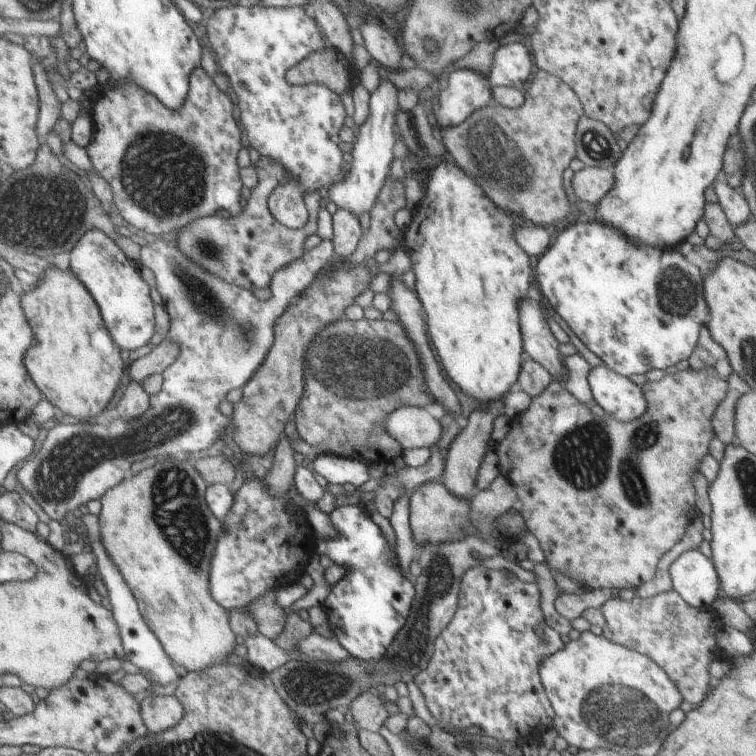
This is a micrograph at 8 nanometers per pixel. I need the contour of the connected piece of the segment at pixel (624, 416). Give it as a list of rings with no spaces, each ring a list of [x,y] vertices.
[[[597,366],[589,371],[586,379],[592,402],[615,420],[633,421],[646,412],[647,400],[643,392],[639,392],[627,377],[619,376],[608,367]]]

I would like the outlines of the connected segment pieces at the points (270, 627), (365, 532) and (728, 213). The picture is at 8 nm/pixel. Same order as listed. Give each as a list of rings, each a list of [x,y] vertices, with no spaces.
[[[275,587],[273,591],[268,590],[261,598],[251,602],[247,608],[247,612],[257,618],[256,627],[259,634],[267,637],[269,640],[273,640],[281,632],[284,624],[284,621],[281,619],[283,609],[280,609],[275,604],[275,591]]]
[[[354,505],[337,507],[328,517],[339,536],[329,541],[315,538],[313,550],[319,556],[328,556],[333,563],[347,566],[350,570],[331,587],[321,605],[326,623],[351,657],[362,661],[378,661],[386,657],[386,650],[393,644],[394,637],[409,620],[414,586],[412,581],[401,578],[393,570],[387,544],[383,536],[379,536],[379,528],[359,508]]]
[[[725,177],[715,181],[712,188],[717,196],[717,202],[732,228],[742,225],[751,218],[750,208],[742,192],[739,188],[730,187]]]

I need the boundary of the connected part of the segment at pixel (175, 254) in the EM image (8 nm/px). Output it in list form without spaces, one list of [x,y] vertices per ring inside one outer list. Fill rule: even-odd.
[[[160,239],[148,243],[141,248],[139,263],[154,273],[155,288],[169,315],[169,330],[165,337],[173,339],[180,351],[177,358],[162,372],[160,390],[150,396],[150,410],[142,417],[126,421],[108,414],[99,422],[69,420],[58,423],[46,434],[34,458],[29,458],[16,469],[16,479],[30,492],[30,496],[35,498],[49,518],[62,524],[67,514],[84,511],[87,502],[97,498],[101,500],[113,487],[131,476],[133,461],[155,456],[203,455],[203,448],[217,446],[219,430],[227,428],[227,418],[219,416],[217,412],[221,394],[231,388],[243,386],[253,376],[273,344],[273,326],[285,312],[286,303],[273,298],[257,300],[246,288],[223,282],[209,271],[198,267],[182,254],[175,241]]]

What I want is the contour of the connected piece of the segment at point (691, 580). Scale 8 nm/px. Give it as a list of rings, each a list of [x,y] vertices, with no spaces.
[[[697,549],[683,551],[672,560],[668,573],[672,590],[692,607],[709,607],[719,596],[717,571],[710,559],[705,558]]]

